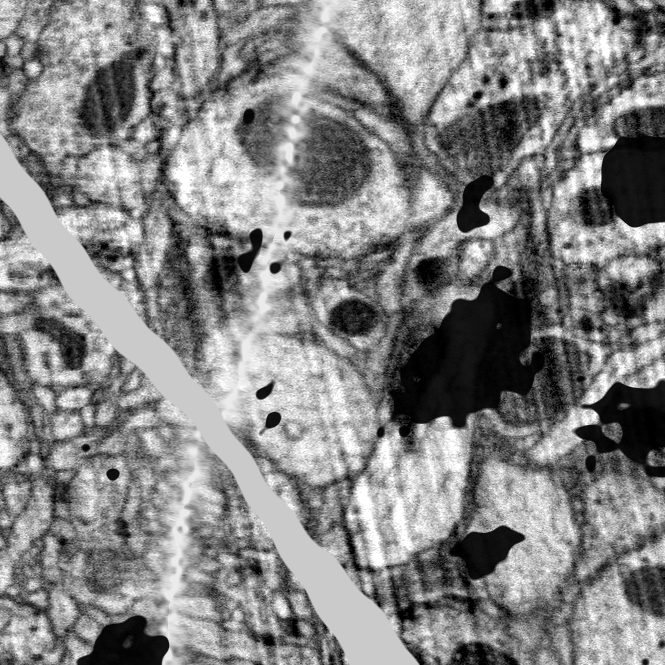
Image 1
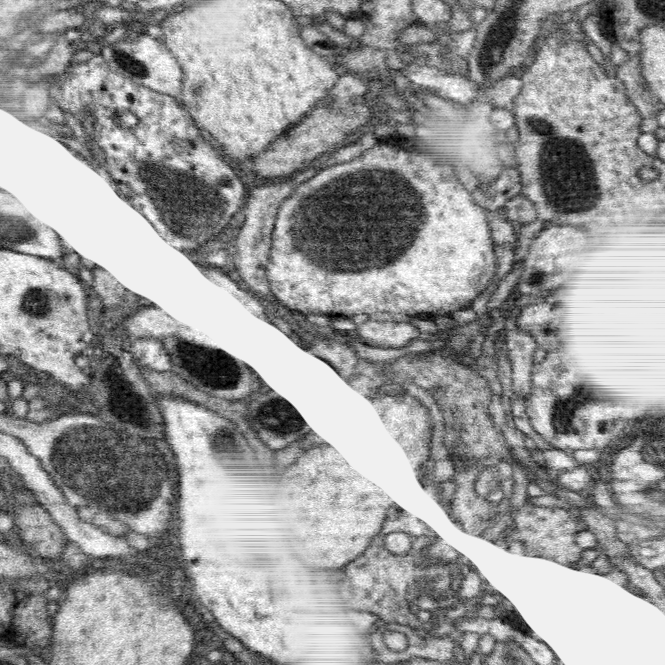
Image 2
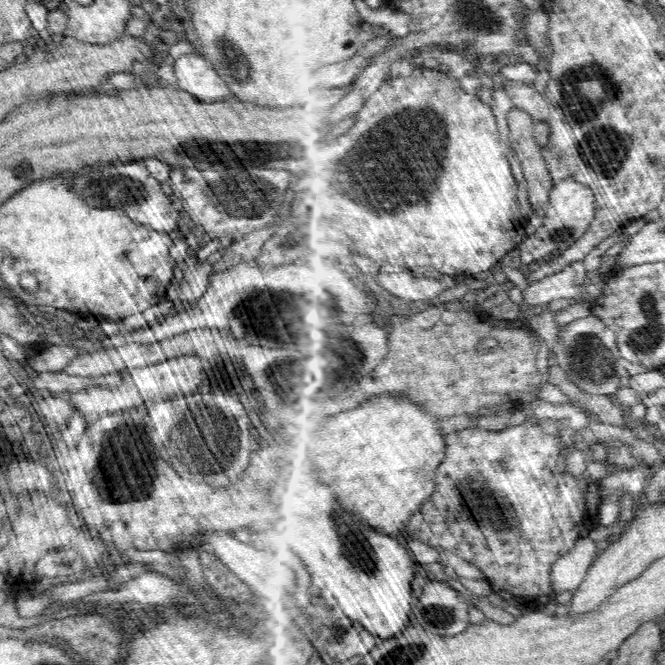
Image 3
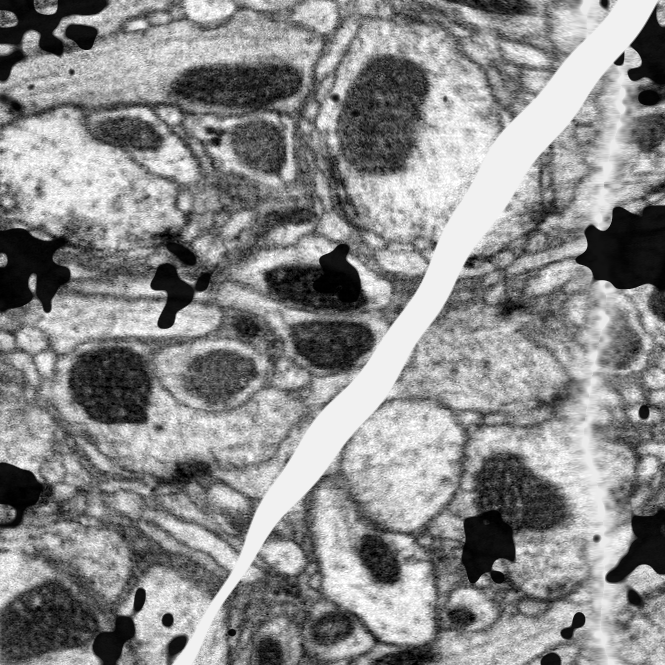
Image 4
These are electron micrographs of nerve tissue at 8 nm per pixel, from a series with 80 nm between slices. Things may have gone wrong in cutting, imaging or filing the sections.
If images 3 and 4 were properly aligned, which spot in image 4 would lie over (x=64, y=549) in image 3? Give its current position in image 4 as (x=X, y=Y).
(x=61, y=460)

